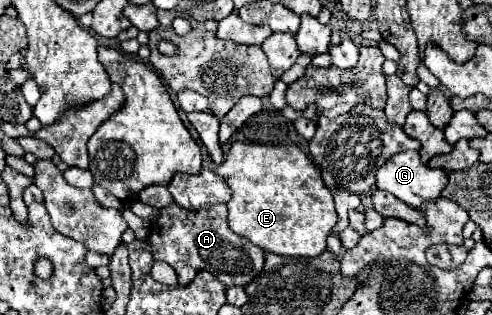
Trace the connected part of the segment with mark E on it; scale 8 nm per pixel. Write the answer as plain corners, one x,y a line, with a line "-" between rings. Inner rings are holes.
234,143
226,161
218,165
216,173
230,185
232,199
228,201
228,225
236,235
250,239
264,251
286,257
316,257
326,251
326,239
332,233
338,217
330,189
324,185
318,167
296,145
254,145

